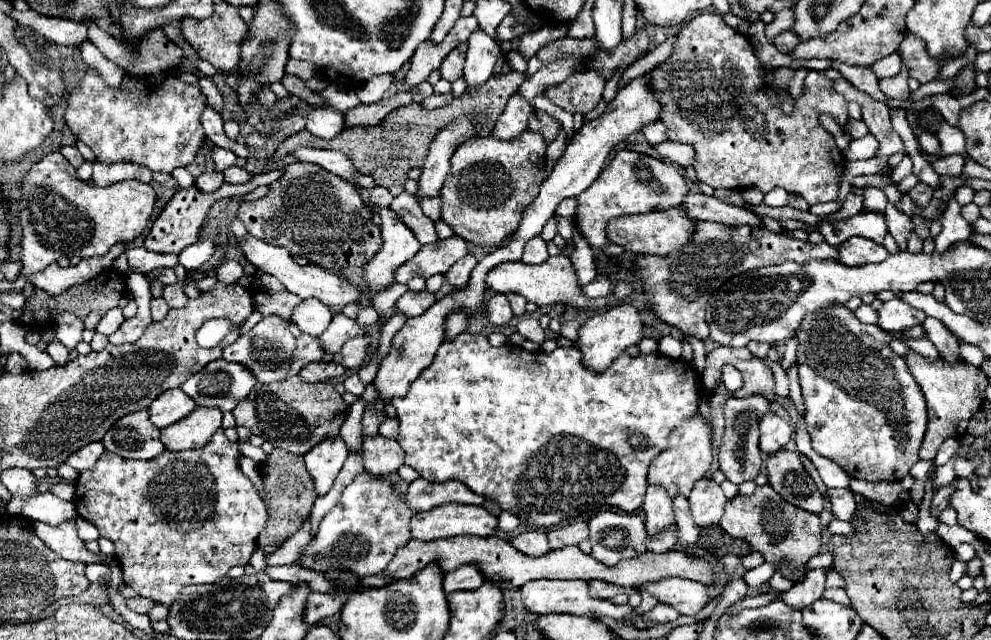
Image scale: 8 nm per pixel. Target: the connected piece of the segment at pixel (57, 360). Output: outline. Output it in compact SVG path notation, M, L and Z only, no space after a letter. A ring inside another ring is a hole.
M60 341L50 343L48 349L46 349L46 353L54 359L54 365L56 365L56 367L66 367L68 361L70 361L70 359L68 359L68 353L70 353L70 351L68 351Z

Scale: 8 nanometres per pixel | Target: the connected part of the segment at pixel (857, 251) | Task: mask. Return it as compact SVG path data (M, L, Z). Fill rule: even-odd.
M852 237L850 241L840 245L840 261L852 267L862 267L868 263L880 263L888 257L888 251L884 245L878 245L870 239Z

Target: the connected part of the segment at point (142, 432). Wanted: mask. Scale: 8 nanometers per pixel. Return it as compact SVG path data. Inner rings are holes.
M148 409L124 415L106 431L102 443L106 451L126 459L152 459L164 451L160 429L152 425Z

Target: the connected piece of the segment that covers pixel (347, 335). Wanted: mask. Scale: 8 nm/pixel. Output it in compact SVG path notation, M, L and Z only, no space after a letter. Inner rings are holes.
M336 313L326 333L322 333L322 337L318 339L322 341L322 345L326 345L328 353L338 353L348 339L360 337L364 333L366 333L366 327L362 327L356 319L350 319L344 313Z

